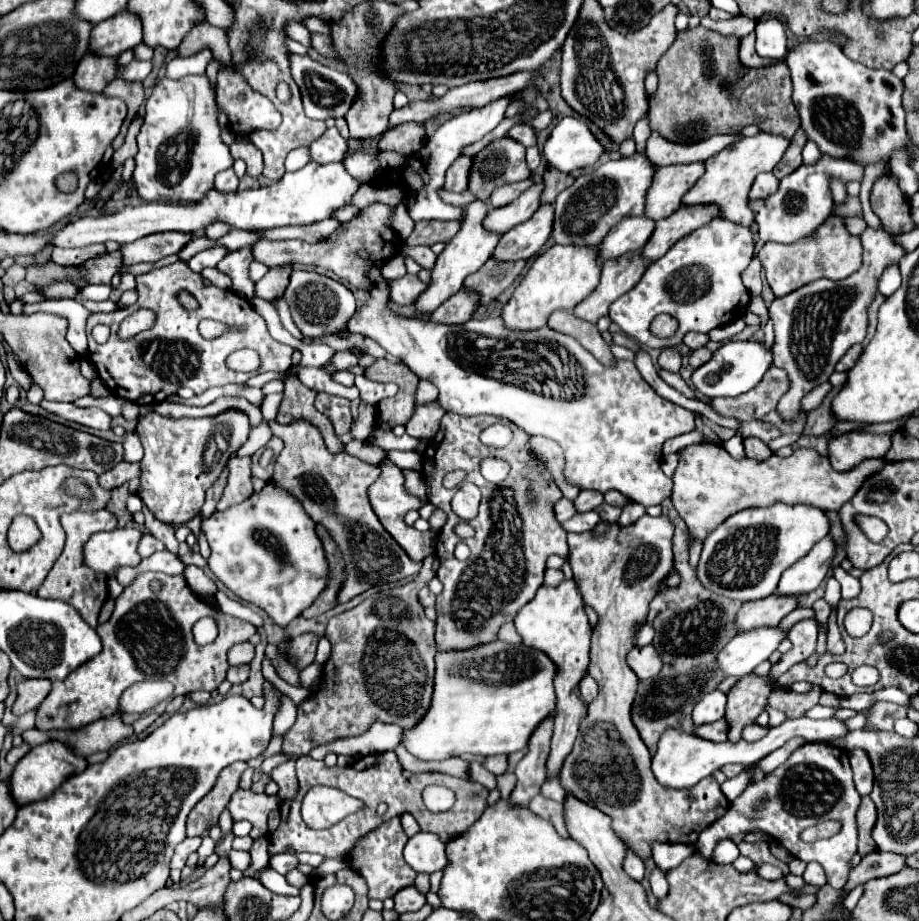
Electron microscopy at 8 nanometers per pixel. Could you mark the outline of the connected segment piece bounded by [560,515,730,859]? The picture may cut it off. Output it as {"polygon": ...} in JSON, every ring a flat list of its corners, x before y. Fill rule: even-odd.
{"polygon":[[642,515,632,527,622,527,612,523,610,529,602,537,594,537,594,533,568,533,568,549,570,549,570,565,574,571,574,581,584,597,584,601,598,613,600,621,592,635,592,651,590,651,590,665,588,673,596,679,600,693,588,705,588,715,580,725,578,739,574,743,572,753,566,757,562,771,560,771,560,785,568,795,576,795,580,801,588,801,598,811,606,813,612,819,612,829,630,843,638,857,646,859,652,855,650,843,690,843,698,841,702,829,718,821,730,807,726,797,720,791,720,785,714,777,702,779,698,785,688,789,666,789,658,785,656,777,650,771,650,753,642,739,638,737,638,729,634,729,630,709,634,703,634,693,638,685,638,677,626,665,626,653,632,649,634,637,634,623,648,615,648,605,660,591,662,581,674,571,674,557,672,557,672,533,674,525,668,517,648,517]]}

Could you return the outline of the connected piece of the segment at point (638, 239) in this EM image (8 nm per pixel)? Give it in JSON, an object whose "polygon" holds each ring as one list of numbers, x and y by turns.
{"polygon":[[644,215,624,217,618,225,610,229,606,239,598,245,600,257,610,259,610,257,620,257,628,251,640,251,648,243,654,227,656,223]]}

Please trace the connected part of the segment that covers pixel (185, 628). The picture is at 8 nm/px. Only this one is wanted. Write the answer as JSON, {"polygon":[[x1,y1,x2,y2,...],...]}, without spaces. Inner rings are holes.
{"polygon":[[140,573,116,599,116,609,110,621,96,629,100,637,106,637,104,649,94,659,74,669,64,681,54,681,52,691,38,709,36,729,80,729,114,713,120,715,124,723,134,723,138,715,122,713,118,701,130,685,144,679,170,681,174,685,174,695,218,689,230,667,226,657,228,649,248,641,256,633,256,627,222,613,218,617,218,637,202,647,192,639,192,627,206,615,212,615,212,607,198,599,184,577],[152,581,160,581,162,587,154,591,150,587]]}

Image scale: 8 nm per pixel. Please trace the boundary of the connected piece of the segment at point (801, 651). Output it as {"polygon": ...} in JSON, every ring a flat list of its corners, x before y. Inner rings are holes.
{"polygon":[[804,619,804,621,796,623,788,631,788,639,792,641,792,651,784,653,782,659,772,667,770,679,780,677,792,665,796,665,796,663,804,661,808,655,812,655,814,649,816,649,816,637,818,637,818,627,816,627,816,621,814,619]]}

